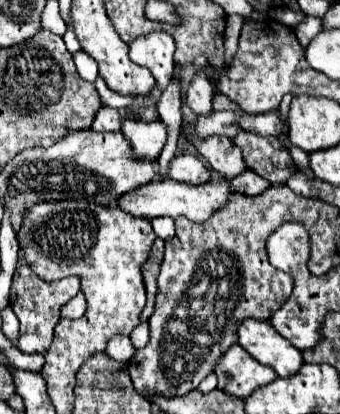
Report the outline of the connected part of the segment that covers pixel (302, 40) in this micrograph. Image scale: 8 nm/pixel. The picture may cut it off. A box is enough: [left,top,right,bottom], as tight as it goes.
[295,16,322,50]

